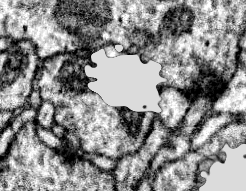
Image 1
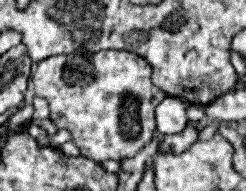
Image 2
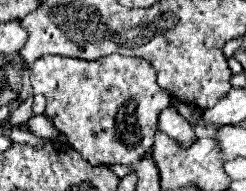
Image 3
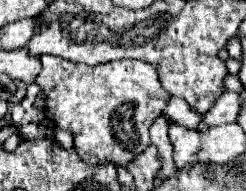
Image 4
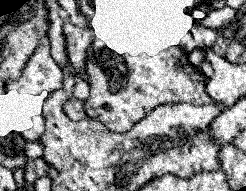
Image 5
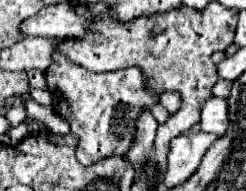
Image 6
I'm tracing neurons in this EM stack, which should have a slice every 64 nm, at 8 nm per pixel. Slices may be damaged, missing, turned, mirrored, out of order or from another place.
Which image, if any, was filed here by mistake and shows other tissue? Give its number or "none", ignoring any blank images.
none

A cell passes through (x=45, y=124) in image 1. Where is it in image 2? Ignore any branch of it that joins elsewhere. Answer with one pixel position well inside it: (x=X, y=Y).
(x=42, y=112)

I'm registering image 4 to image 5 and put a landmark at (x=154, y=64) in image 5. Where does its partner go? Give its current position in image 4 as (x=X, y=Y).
(x=81, y=111)

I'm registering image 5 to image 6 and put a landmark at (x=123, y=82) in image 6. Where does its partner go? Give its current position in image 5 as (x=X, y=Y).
(x=129, y=108)

